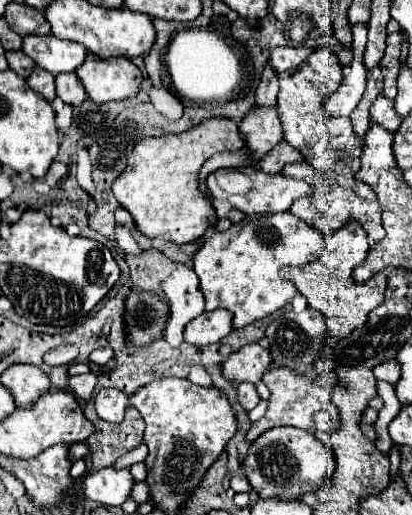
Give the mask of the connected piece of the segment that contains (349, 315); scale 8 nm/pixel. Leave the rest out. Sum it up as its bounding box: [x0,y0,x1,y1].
[281,221,387,339]

